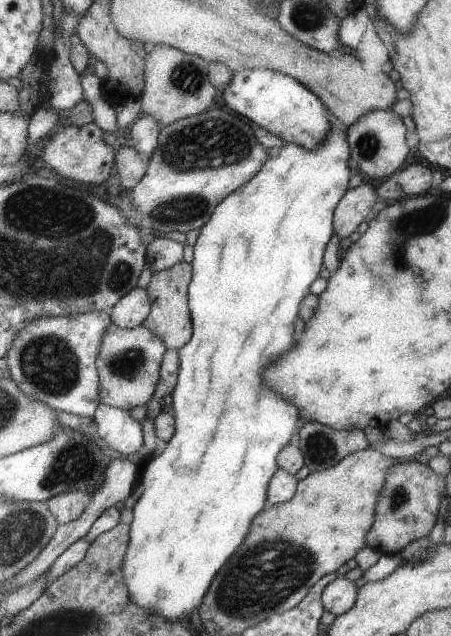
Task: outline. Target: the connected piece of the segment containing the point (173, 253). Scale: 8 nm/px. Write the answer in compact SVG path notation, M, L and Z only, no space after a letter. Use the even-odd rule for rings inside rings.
M153 238L147 245L147 259L152 273L169 270L182 261L183 243L163 238Z

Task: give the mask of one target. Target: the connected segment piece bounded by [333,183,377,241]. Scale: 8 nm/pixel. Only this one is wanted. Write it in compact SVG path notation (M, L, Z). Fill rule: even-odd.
M360 183L347 190L333 211L333 232L337 237L347 241L376 201L375 191L369 184Z

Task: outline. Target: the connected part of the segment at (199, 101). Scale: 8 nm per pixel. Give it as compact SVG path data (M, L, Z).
M157 44L151 47L145 54L145 64L143 68L143 92L138 97L141 113L151 116L160 126L171 124L181 118L199 114L207 111L213 104L216 88L212 85L208 77L208 62L200 57L191 56L181 52L180 49L171 48L169 45Z

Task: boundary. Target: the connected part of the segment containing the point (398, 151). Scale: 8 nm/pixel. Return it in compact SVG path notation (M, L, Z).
M371 110L360 116L355 124L347 127L345 134L348 136L348 145L352 149L350 158L355 160L355 164L360 172L365 172L369 178L385 178L389 174L396 173L401 164L407 158L409 152L405 142L405 126L401 118L389 110Z

